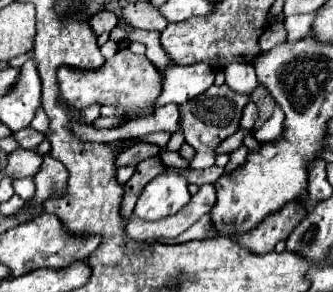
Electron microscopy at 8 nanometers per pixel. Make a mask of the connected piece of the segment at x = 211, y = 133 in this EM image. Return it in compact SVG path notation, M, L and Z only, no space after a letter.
M211 86L205 94L179 106L179 112L183 116L185 140L187 140L187 144L191 144L197 150L195 158L191 160L191 168L211 168L215 164L213 150L217 148L217 144L221 140L225 140L227 136L231 136L239 130L241 112L243 112L245 104L249 102L249 96L245 96L245 94L217 94L217 96L223 98L223 102L213 104L213 86Z

